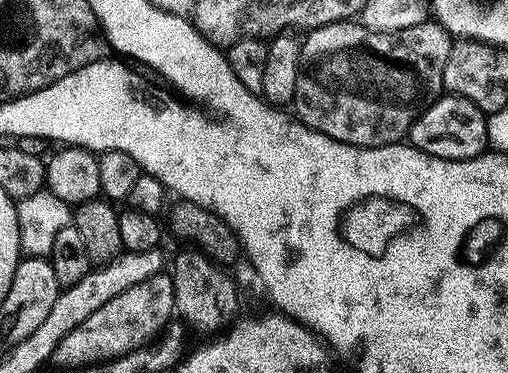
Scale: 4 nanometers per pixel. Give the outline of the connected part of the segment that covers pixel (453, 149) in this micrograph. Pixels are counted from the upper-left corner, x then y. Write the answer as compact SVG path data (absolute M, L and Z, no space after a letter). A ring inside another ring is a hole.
M445 93L440 98L435 99L431 105L414 121L414 125L409 129L406 136L407 142L411 146L417 147L422 153L430 153L434 157L443 159L473 159L475 155L485 154L489 146L488 141L488 115L461 95Z

